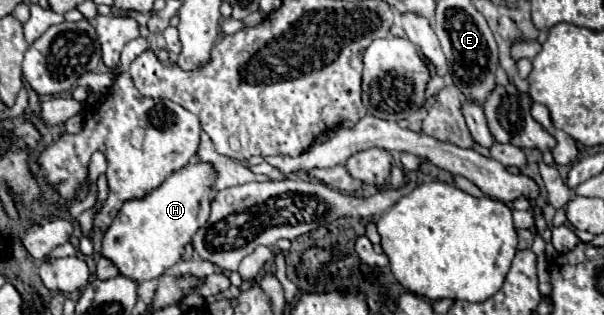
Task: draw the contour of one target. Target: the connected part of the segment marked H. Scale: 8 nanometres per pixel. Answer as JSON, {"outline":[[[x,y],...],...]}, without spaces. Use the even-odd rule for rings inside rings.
{"outline":[[[192,161],[186,167],[174,171],[160,187],[152,189],[142,199],[126,201],[112,225],[102,237],[102,255],[112,261],[120,275],[142,283],[166,273],[182,259],[184,247],[194,233],[206,223],[210,215],[210,189],[216,179],[216,171],[210,163]]]}

